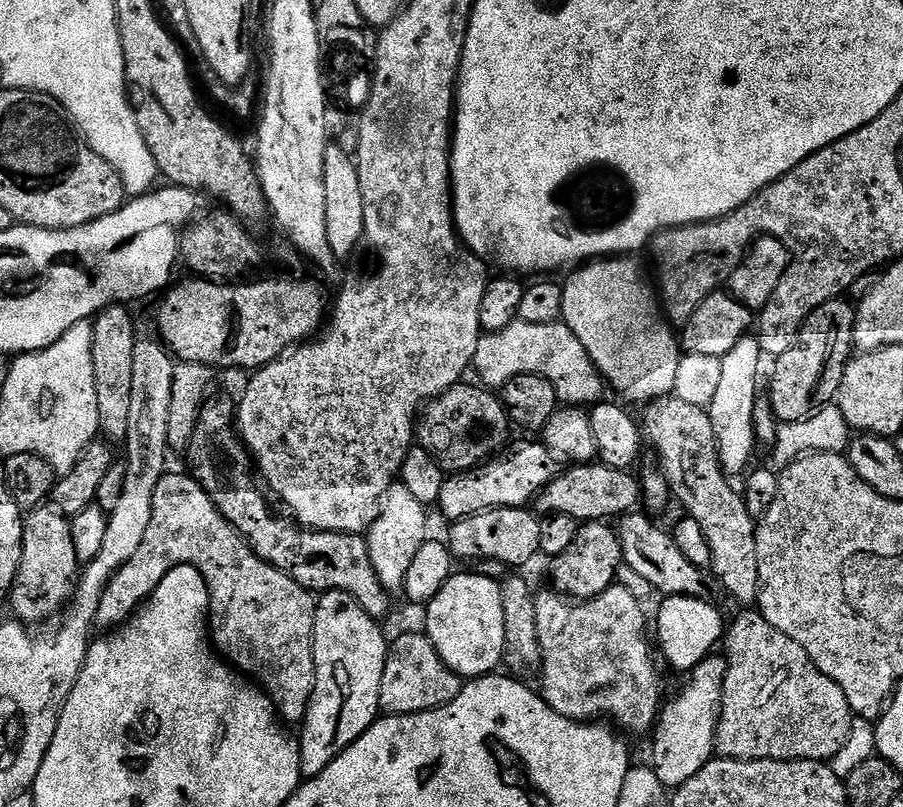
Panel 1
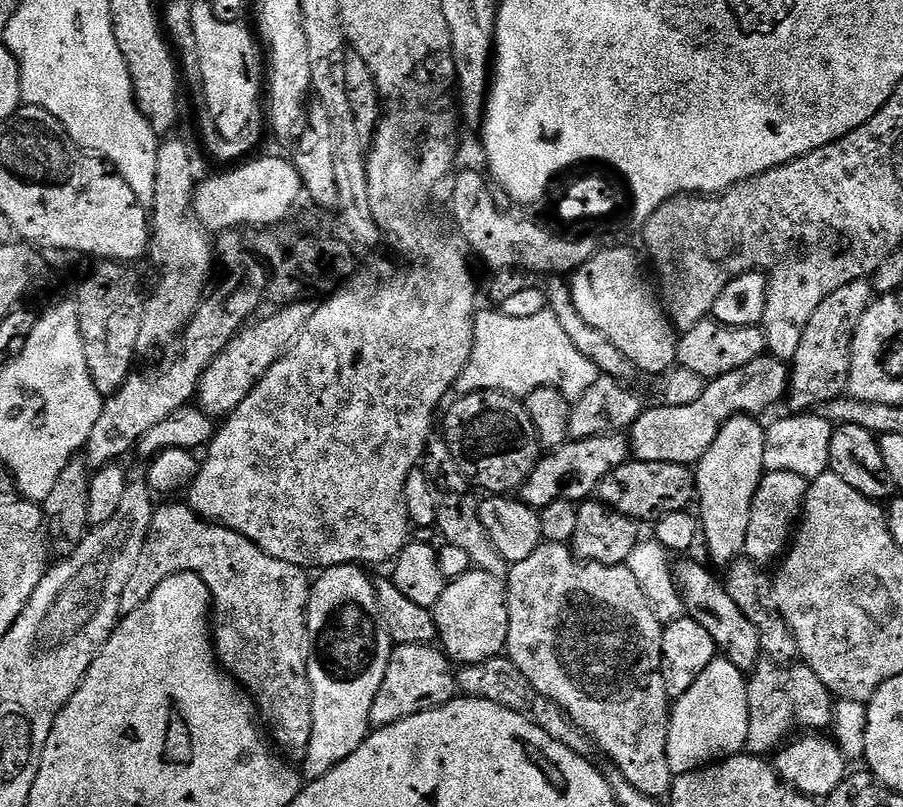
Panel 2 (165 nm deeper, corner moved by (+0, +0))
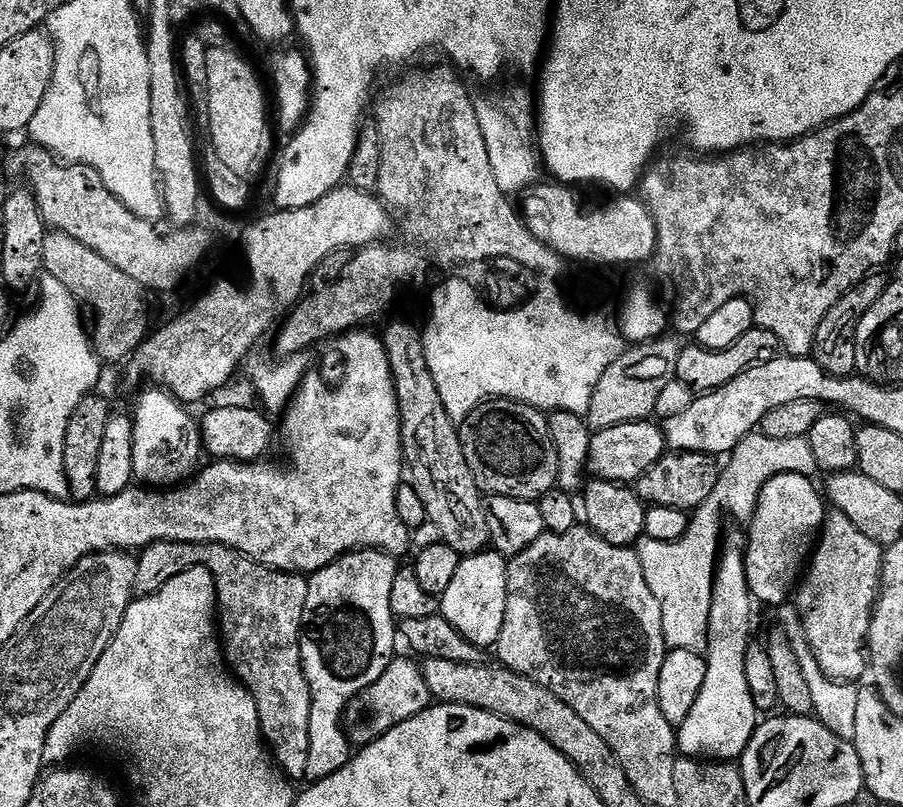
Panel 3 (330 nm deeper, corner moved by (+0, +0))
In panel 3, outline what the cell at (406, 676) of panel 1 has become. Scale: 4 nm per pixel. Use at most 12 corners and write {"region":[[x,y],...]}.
{"region":[[403,654],[344,712],[349,744],[372,744],[433,703]]}

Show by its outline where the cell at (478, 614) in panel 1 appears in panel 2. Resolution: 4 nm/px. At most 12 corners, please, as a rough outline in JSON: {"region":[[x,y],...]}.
{"region":[[473,570],[445,583],[432,617],[457,665],[508,643],[503,579]]}

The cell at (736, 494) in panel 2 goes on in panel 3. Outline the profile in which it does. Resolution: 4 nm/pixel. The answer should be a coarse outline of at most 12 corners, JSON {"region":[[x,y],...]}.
{"region":[[745,533],[712,583],[706,682],[681,757],[732,762],[756,733],[746,682],[756,620]]}

